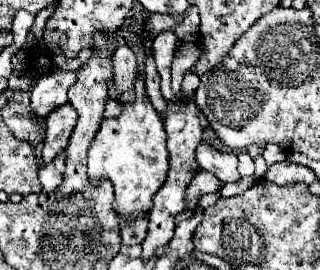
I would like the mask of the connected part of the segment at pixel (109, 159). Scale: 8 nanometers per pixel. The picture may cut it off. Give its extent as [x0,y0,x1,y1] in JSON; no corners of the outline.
[88,77,168,221]

